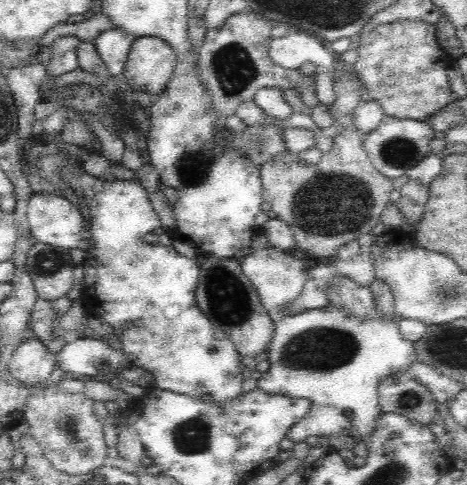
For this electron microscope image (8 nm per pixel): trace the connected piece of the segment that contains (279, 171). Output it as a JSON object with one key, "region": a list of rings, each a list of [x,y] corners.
{"region":[[[343,68],[343,71],[341,82],[336,84],[336,99],[329,107],[330,112],[336,111],[339,114],[339,125],[341,125],[341,130],[333,138],[332,149],[323,153],[316,163],[306,163],[302,158],[285,150],[259,167],[263,201],[270,204],[272,211],[276,213],[276,218],[290,226],[296,247],[308,251],[312,257],[332,257],[336,255],[341,245],[358,240],[365,233],[370,233],[380,222],[382,211],[390,205],[390,192],[393,190],[392,178],[383,176],[374,168],[363,149],[364,135],[354,128],[352,113],[366,97],[351,70]]]}

